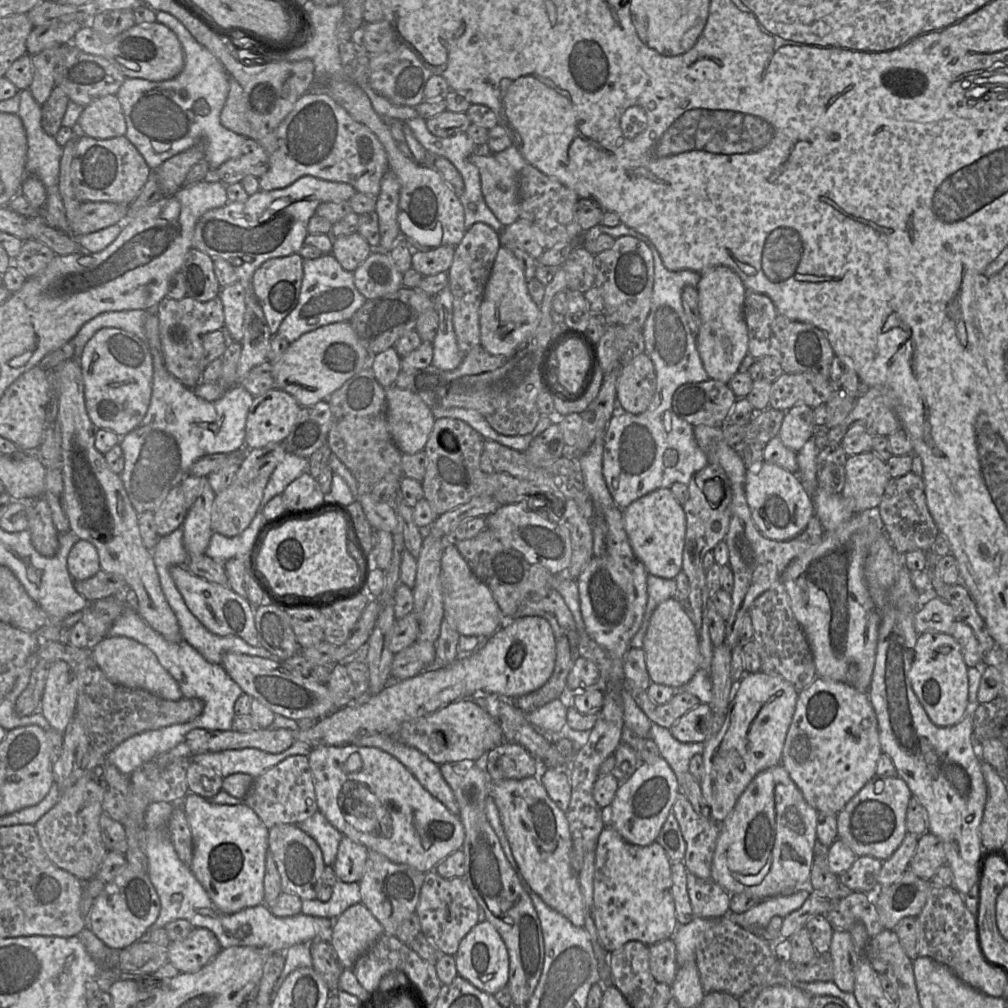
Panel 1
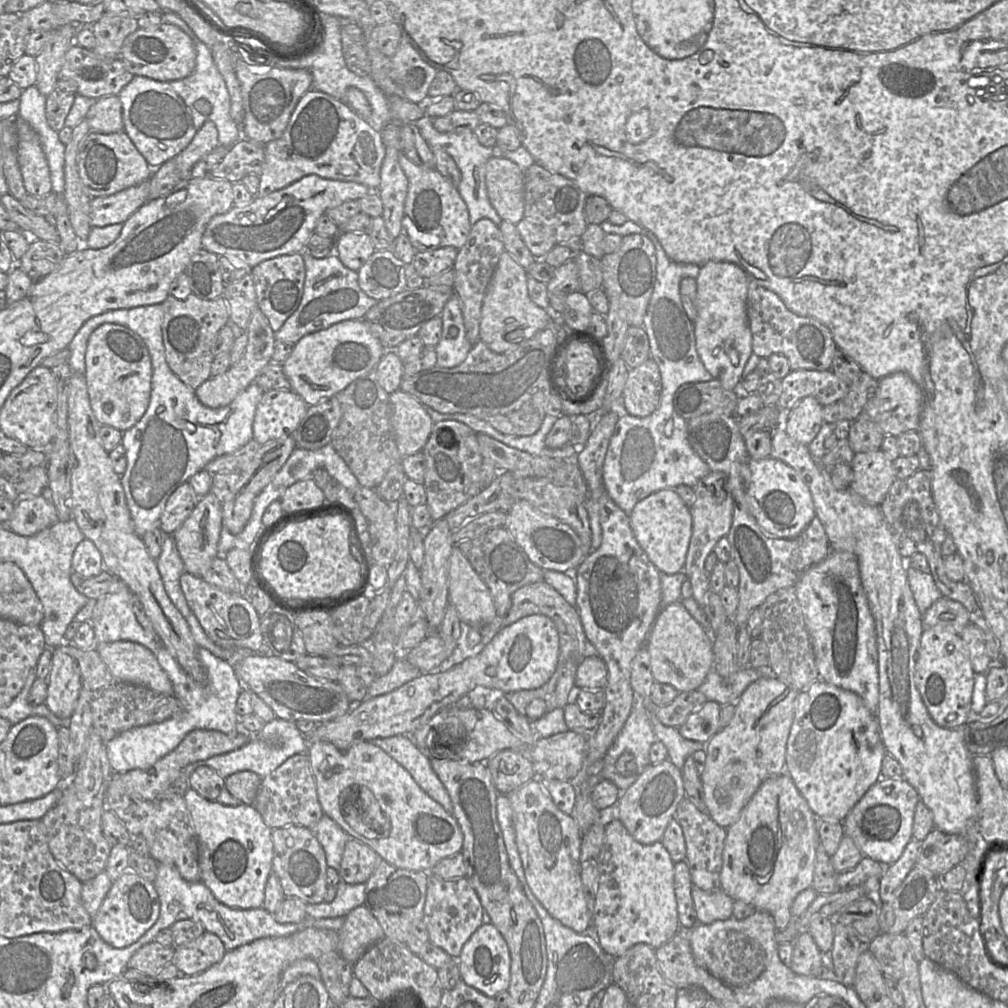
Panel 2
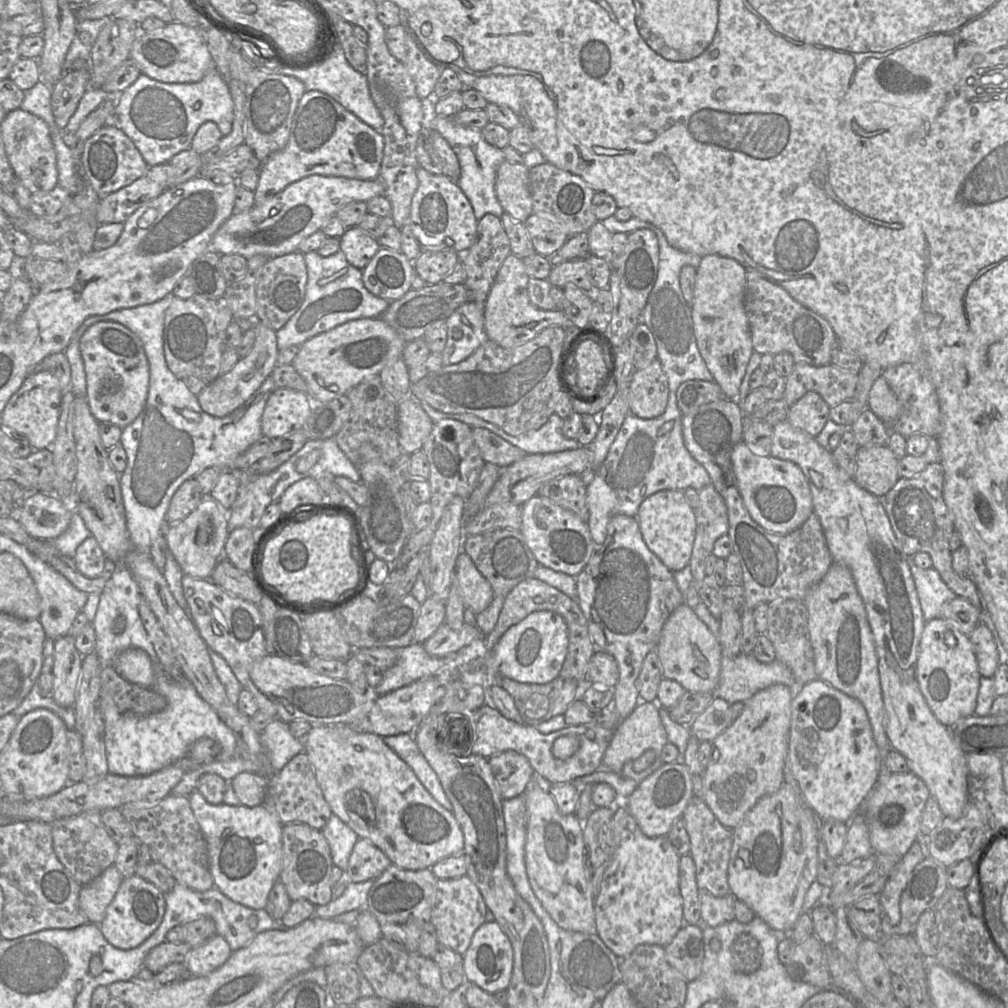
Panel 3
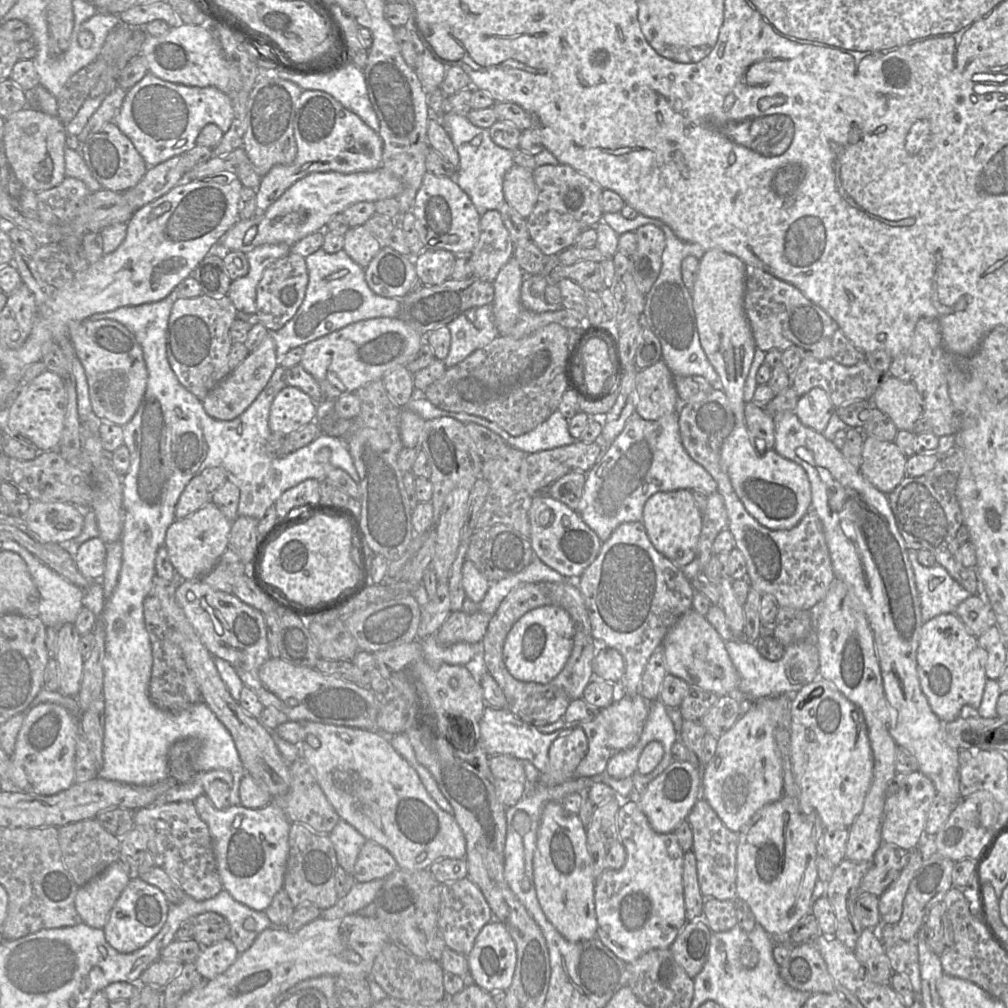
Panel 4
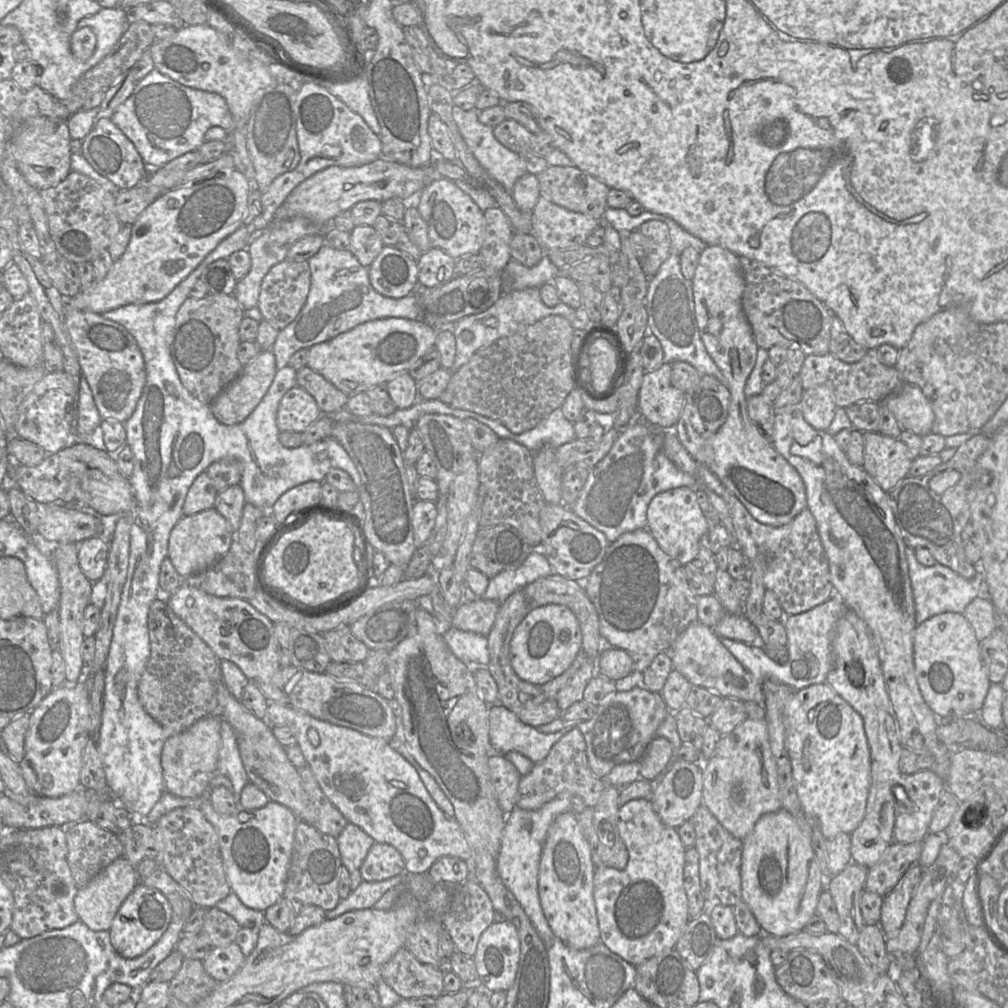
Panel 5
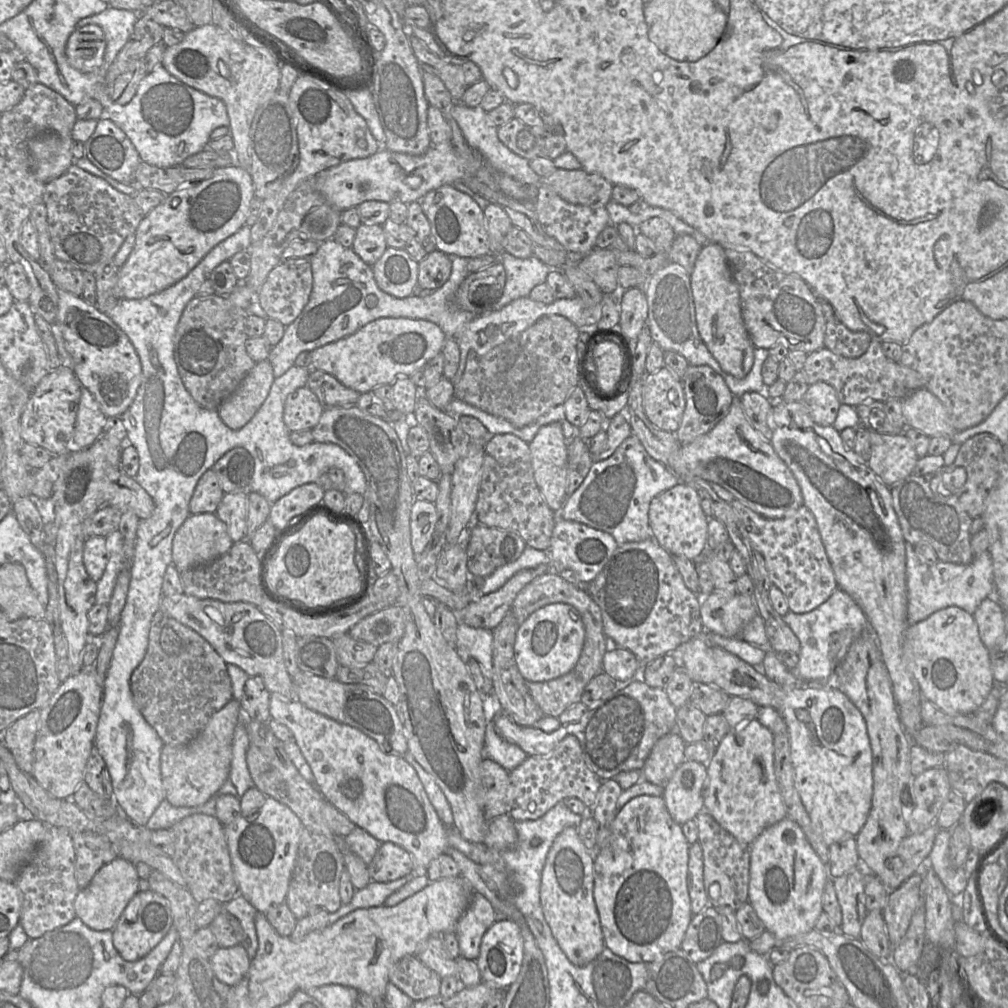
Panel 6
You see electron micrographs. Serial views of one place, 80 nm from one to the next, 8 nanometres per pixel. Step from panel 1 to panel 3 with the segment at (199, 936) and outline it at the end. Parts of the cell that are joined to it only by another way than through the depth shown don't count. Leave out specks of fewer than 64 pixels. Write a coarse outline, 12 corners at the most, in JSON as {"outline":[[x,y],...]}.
{"outline":[[216,934],[192,948],[183,965],[190,976],[221,967],[232,950]]}

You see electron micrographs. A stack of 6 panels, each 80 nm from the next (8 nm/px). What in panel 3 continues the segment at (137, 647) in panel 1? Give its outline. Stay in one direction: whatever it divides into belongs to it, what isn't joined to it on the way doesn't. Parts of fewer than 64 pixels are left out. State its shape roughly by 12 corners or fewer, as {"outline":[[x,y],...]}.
{"outline":[[138,648],[118,654],[113,667],[125,680],[152,687],[154,668]]}

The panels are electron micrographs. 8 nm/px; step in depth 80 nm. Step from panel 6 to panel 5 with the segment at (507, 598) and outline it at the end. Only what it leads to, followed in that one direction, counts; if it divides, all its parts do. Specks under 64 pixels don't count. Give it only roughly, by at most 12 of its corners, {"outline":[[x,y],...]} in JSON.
{"outline":[[462,602],[451,626],[488,636],[501,604]]}

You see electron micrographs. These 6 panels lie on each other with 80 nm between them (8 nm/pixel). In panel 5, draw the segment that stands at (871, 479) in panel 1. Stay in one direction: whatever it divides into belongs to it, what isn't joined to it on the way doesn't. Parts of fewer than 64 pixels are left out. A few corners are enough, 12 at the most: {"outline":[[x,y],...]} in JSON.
{"outline":[[863,432],[864,470],[885,491],[914,460],[899,439]]}

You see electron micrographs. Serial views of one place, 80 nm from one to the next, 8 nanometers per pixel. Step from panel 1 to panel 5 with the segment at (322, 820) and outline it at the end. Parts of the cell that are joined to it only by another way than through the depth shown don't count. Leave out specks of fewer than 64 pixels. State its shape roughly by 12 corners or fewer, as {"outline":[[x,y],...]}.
{"outline":[[347,823],[336,838],[342,865],[359,869],[375,841]]}

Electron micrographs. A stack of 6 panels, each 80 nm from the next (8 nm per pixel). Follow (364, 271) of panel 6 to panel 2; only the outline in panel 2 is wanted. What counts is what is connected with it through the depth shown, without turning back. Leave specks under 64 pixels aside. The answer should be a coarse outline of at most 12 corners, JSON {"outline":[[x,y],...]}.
{"outline":[[302,251],[296,311],[275,332],[297,343],[341,321],[363,319],[378,301],[335,253]]}

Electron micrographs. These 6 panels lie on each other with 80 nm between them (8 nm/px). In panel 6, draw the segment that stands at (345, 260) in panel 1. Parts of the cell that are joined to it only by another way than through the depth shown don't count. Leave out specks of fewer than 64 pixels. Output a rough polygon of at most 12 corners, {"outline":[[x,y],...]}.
{"outline":[[361,224],[352,249],[373,266],[387,247],[382,225]]}

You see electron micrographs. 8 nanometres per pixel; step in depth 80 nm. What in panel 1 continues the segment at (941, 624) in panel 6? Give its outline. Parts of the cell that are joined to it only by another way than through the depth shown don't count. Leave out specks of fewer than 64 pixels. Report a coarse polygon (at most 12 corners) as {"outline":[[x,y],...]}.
{"outline":[[919,634],[909,677],[936,726],[969,704],[968,666],[952,635]]}

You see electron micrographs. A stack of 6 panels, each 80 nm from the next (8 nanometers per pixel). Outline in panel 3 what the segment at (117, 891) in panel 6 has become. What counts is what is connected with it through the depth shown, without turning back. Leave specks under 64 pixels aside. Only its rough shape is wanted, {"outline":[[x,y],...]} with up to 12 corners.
{"outline":[[111,865],[82,886],[79,907],[100,924],[124,877]]}

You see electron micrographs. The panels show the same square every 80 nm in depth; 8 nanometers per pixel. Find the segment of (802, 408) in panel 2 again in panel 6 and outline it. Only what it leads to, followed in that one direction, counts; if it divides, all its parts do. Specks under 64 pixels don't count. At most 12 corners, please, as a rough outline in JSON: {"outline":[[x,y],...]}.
{"outline":[[825,382],[810,385],[802,402],[812,420],[833,425],[841,405]]}

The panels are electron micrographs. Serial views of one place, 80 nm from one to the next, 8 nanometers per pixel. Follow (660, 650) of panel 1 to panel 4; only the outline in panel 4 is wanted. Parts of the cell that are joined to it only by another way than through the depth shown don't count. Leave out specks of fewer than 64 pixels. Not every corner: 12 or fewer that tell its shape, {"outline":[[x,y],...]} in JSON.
{"outline":[[694,609],[659,648],[668,674],[690,688],[735,695],[723,639]]}

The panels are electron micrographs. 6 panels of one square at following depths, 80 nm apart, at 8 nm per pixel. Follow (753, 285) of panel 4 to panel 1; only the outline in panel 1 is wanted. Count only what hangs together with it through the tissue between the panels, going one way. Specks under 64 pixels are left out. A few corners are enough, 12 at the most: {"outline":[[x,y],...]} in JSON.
{"outline":[[749,289],[748,353],[785,373],[830,378],[835,353],[822,330],[788,319]]}

